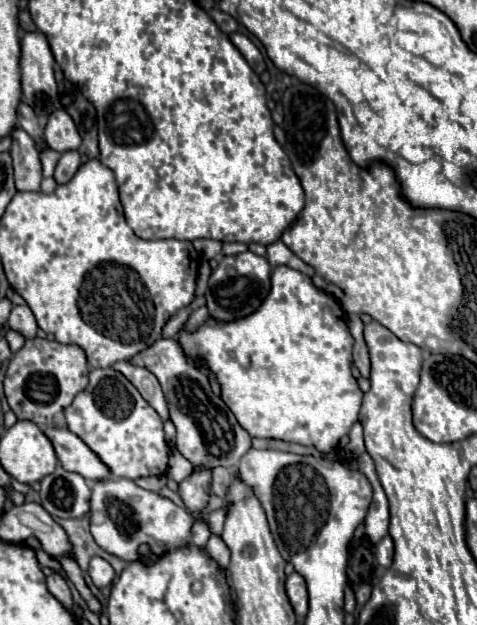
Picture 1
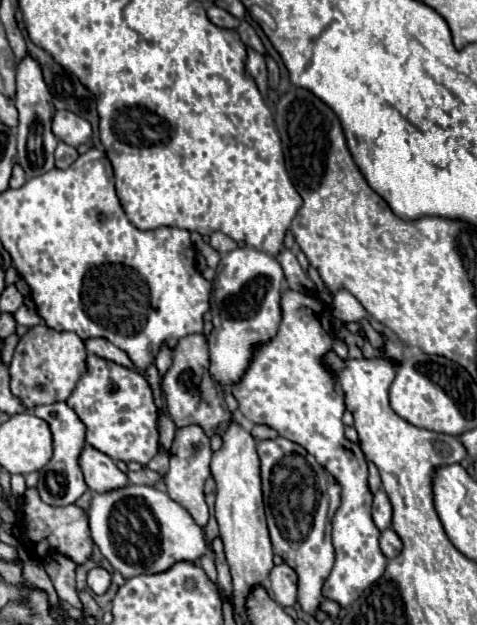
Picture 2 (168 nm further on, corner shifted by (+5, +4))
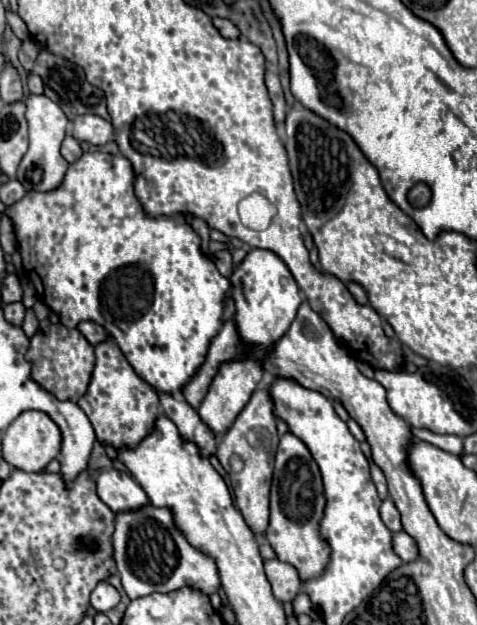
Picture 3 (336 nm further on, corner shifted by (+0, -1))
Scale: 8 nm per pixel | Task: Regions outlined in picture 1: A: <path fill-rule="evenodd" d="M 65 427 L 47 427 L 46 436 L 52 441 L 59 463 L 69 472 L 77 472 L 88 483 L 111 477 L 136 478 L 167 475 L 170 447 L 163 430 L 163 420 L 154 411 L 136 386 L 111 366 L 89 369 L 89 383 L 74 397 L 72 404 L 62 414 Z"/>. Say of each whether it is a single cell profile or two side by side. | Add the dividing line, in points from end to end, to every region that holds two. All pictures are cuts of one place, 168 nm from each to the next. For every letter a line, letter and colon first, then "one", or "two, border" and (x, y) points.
A: two, border (66, 425), (96, 454), (109, 469), (111, 476)

